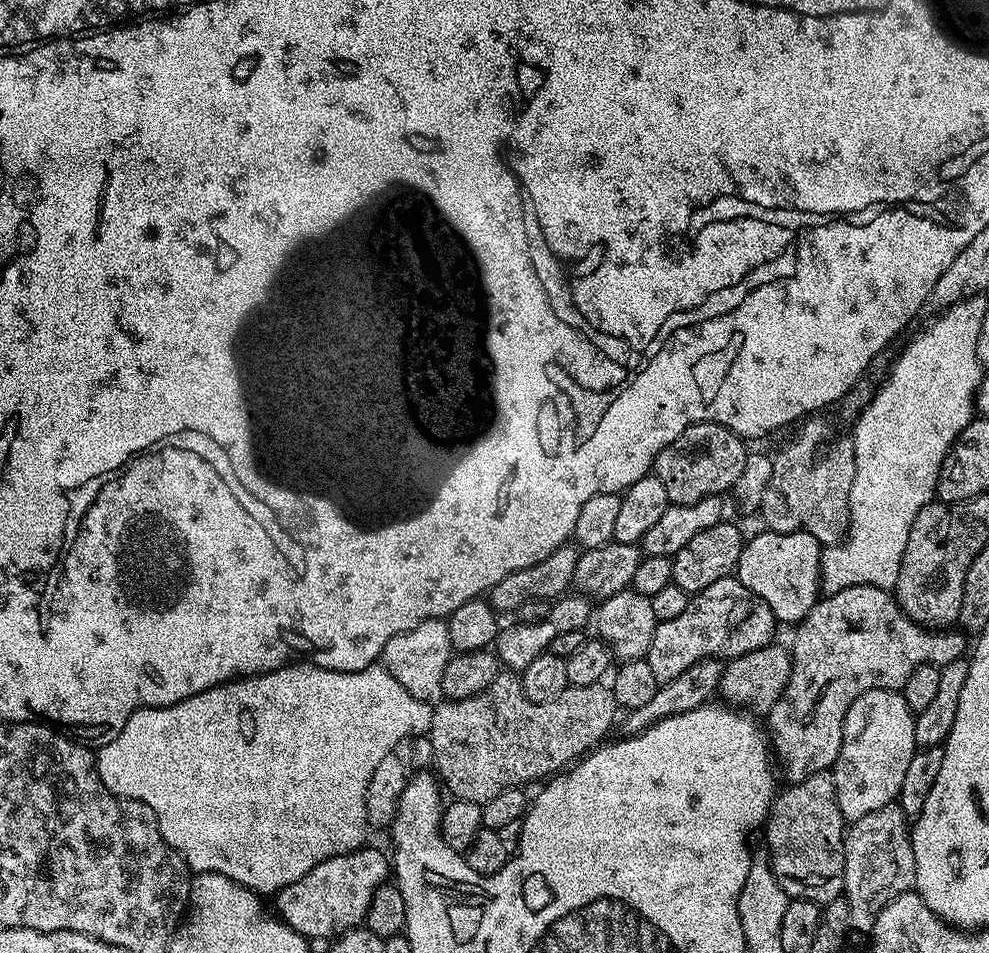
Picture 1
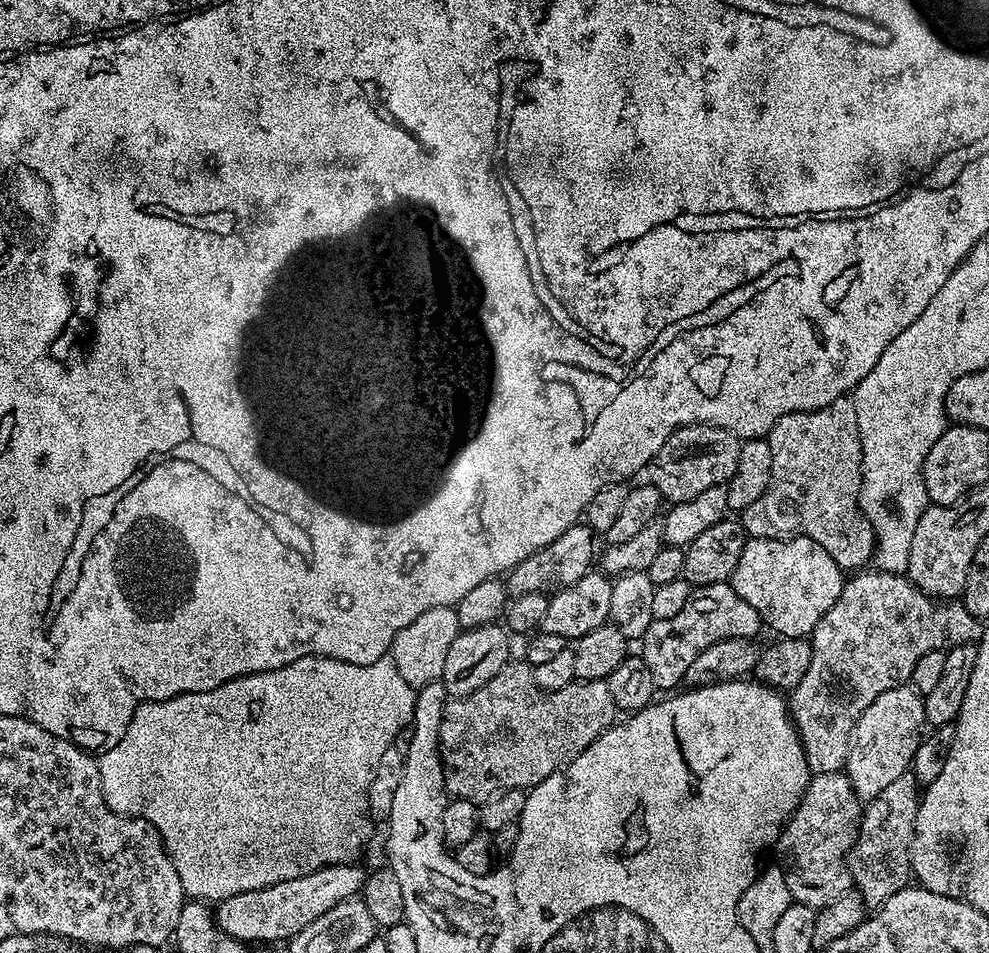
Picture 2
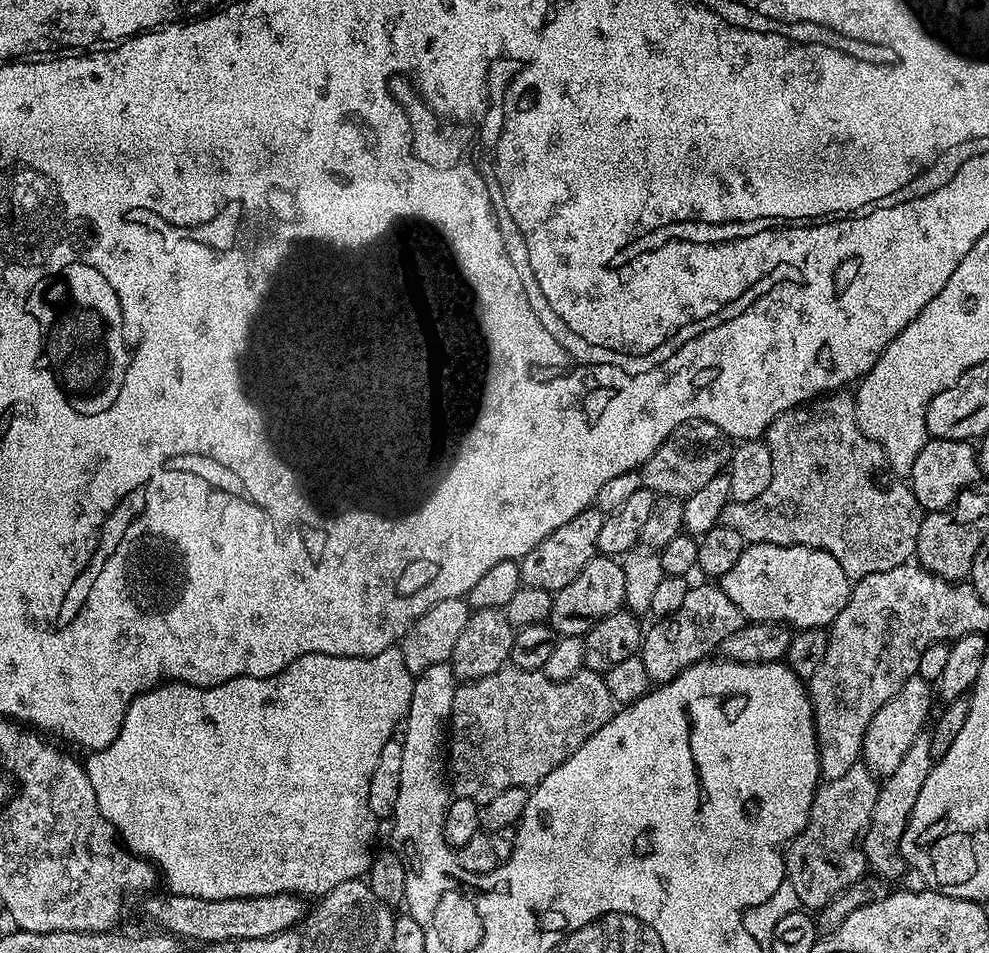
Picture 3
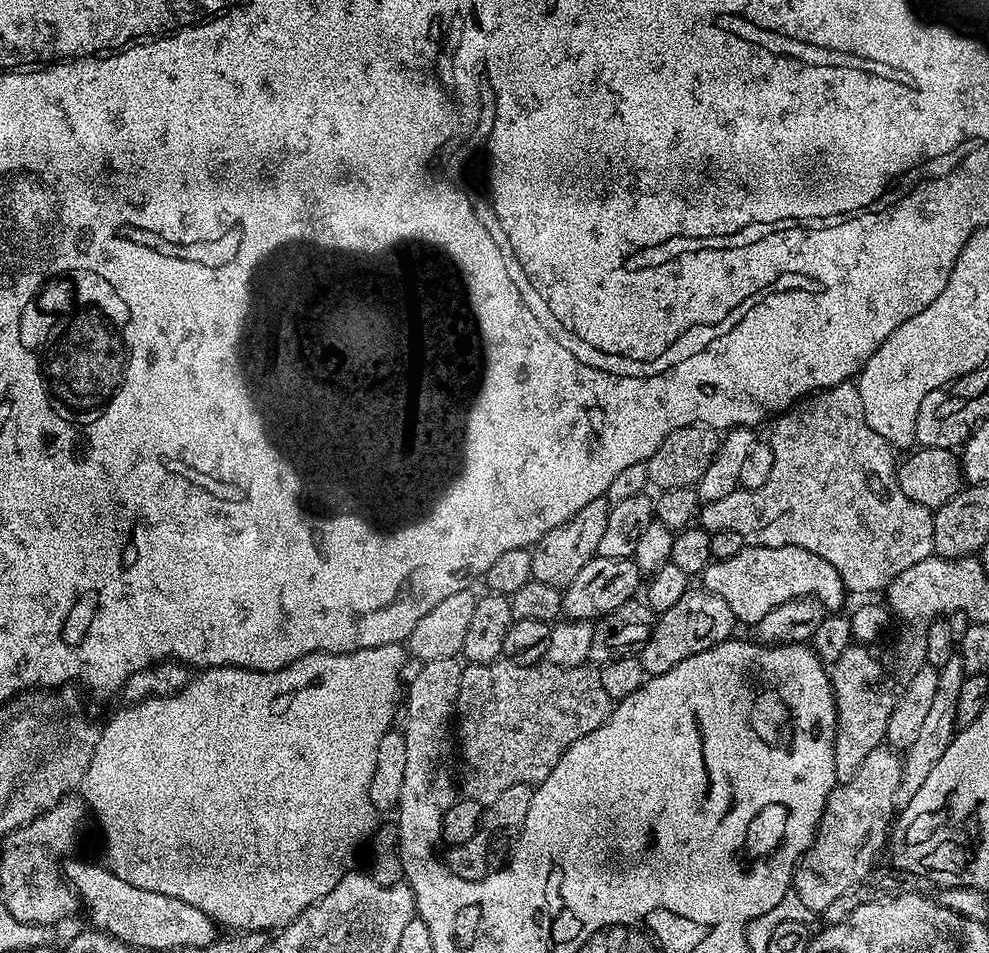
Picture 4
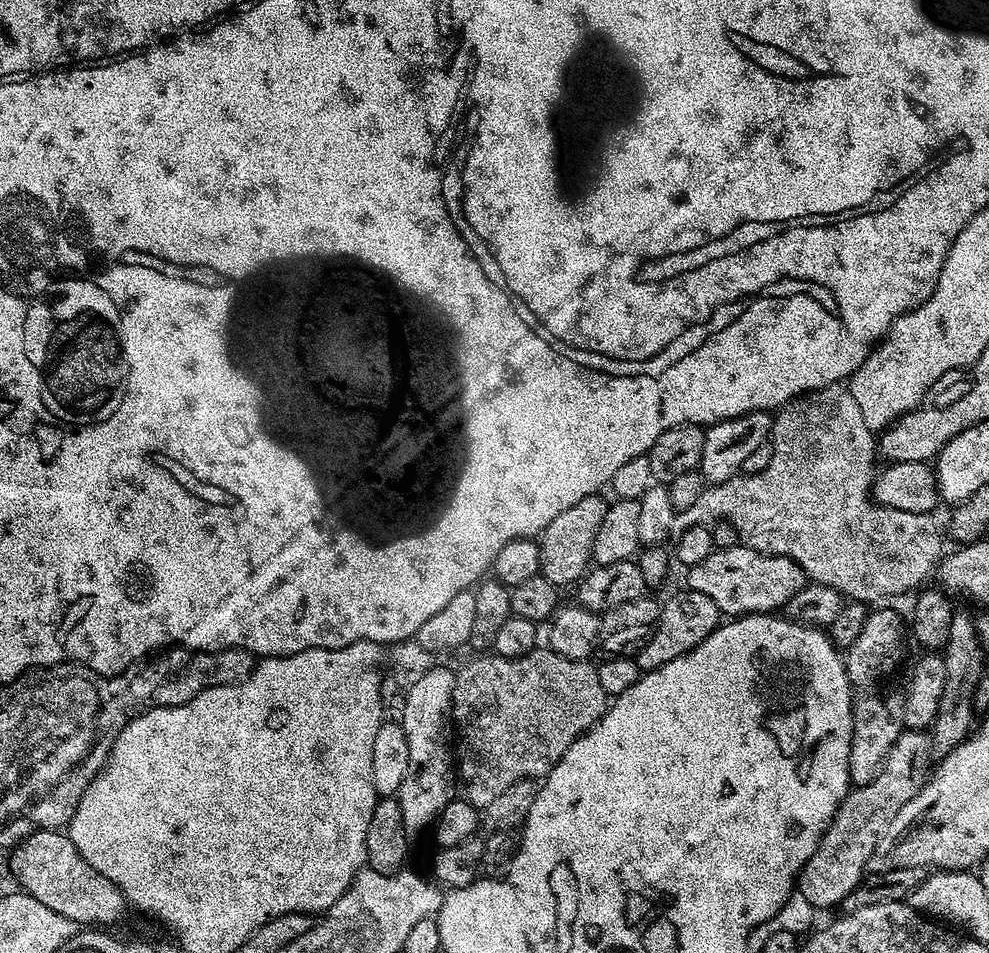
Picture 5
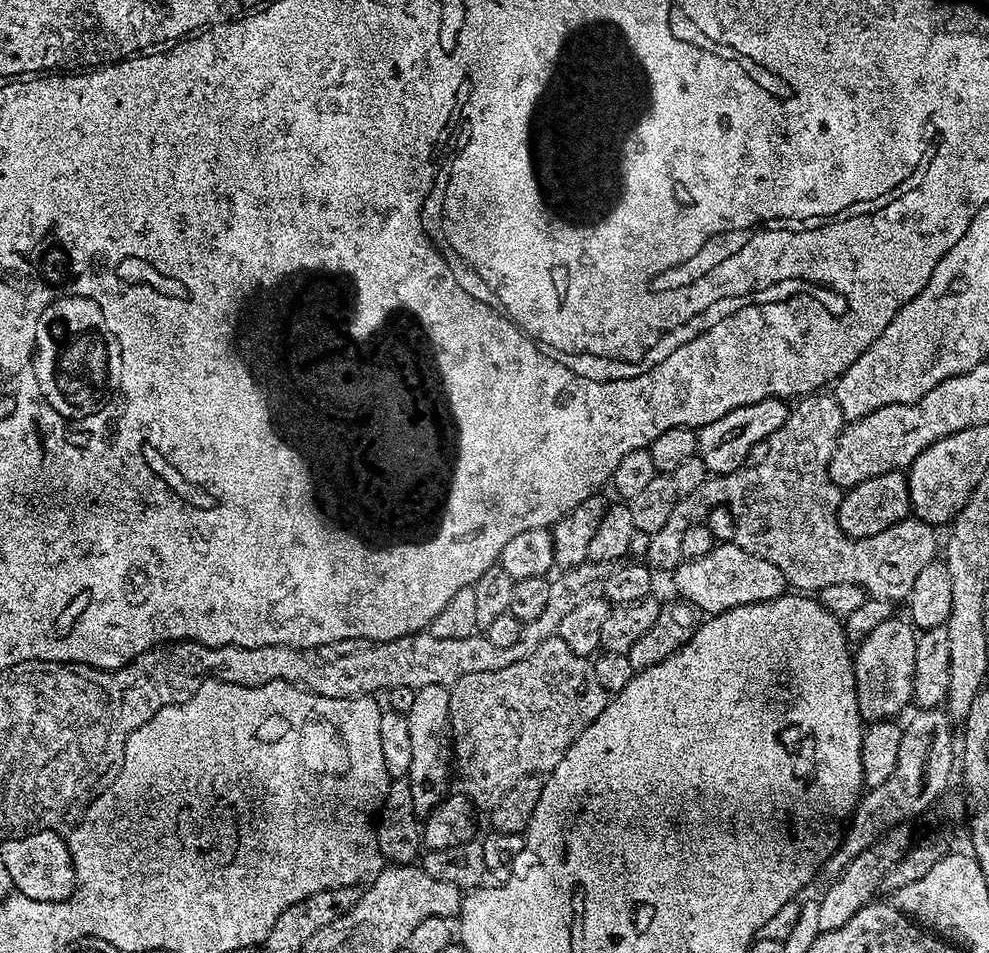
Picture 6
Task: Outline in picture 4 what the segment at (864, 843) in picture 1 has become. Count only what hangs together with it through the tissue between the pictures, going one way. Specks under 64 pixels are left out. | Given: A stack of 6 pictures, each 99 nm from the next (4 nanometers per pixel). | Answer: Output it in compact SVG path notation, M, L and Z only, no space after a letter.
M953 658L938 671L940 677L938 678L938 687L932 705L930 705L930 711L927 712L926 719L922 722L918 738L906 749L902 756L904 762L902 766L902 782L898 782L898 794L896 795L897 801L901 805L908 804L910 798L914 798L914 794L918 794L922 782L926 782L930 770L934 770L934 766L938 766L938 758L942 758L942 754L946 754L950 742L958 731L956 726L958 693L962 690L962 682L966 675L964 667L961 666L959 659Z

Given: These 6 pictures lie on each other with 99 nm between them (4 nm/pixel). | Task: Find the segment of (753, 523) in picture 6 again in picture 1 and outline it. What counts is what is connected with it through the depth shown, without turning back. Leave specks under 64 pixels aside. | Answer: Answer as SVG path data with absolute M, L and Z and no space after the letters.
M820 418L805 419L795 429L796 437L789 444L782 445L780 453L775 453L774 474L770 478L770 486L766 486L766 494L762 494L762 506L758 516L759 519L764 519L763 527L767 531L809 532L814 534L814 538L818 538L821 546L831 546L839 544L848 535L850 486L854 486L854 446L851 439L836 440L832 448L826 449L820 456L820 443L827 438L828 428L816 419Z

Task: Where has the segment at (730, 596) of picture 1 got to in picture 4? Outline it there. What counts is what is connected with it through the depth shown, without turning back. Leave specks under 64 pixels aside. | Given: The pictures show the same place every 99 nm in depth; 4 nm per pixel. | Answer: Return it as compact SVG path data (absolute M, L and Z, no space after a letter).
M689 587L676 605L656 616L656 625L640 649L638 659L649 677L666 674L666 670L674 670L678 662L686 662L686 658L702 654L702 650L710 650L729 639L733 635L732 627L737 627L737 624L735 614L722 598L704 591L703 587Z

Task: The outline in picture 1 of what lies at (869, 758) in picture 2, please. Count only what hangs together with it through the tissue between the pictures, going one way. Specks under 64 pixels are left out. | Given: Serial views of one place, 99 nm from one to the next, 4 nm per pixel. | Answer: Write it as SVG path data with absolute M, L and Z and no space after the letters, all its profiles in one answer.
M890 688L866 690L850 702L842 726L842 748L830 775L836 787L838 810L845 821L866 818L874 810L893 803L902 790L902 778L918 747L914 726L915 715L906 702L903 691Z

